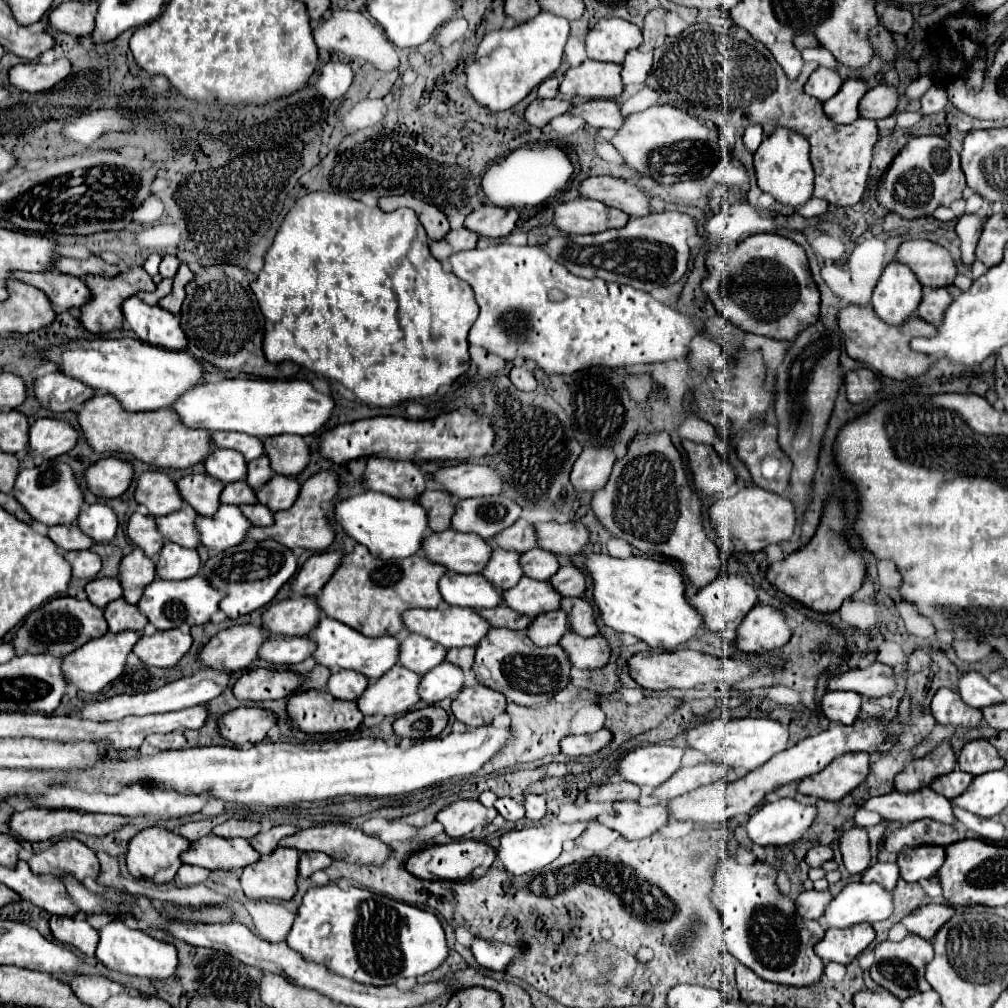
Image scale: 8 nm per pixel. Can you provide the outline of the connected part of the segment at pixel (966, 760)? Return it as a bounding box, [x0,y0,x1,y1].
[957,740,1005,776]

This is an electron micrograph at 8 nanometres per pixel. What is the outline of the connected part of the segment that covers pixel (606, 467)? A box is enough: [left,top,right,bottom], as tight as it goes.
[571,446,615,492]

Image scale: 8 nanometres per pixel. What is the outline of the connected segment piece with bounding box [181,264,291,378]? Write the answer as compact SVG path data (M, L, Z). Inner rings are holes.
M235 264L201 266L195 278L187 284L187 296L181 308L181 328L191 344L195 344L205 362L221 370L245 372L257 378L285 378L291 372L281 374L279 364L267 362L263 354L265 316L259 310L249 280L255 276Z

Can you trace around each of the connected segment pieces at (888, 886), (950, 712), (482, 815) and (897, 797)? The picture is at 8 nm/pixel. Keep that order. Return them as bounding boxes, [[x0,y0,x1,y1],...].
[[863,862,899,890],[931,688,983,728],[437,800,497,838],[863,788,957,824]]

